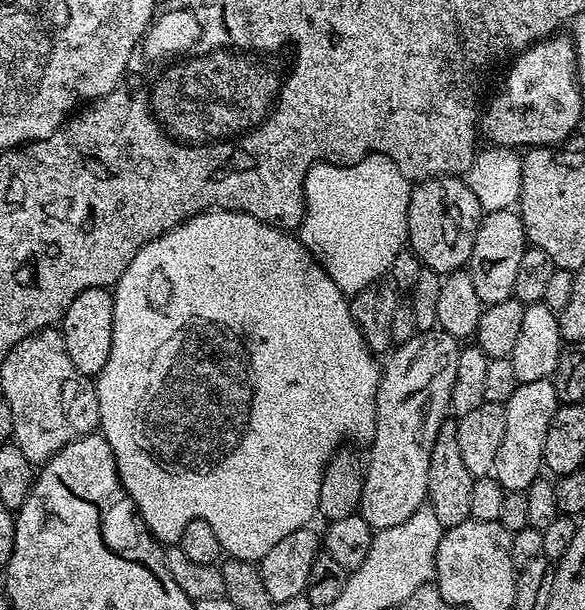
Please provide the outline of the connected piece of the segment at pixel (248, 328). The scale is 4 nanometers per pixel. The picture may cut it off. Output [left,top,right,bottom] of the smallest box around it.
[96,210,382,563]

